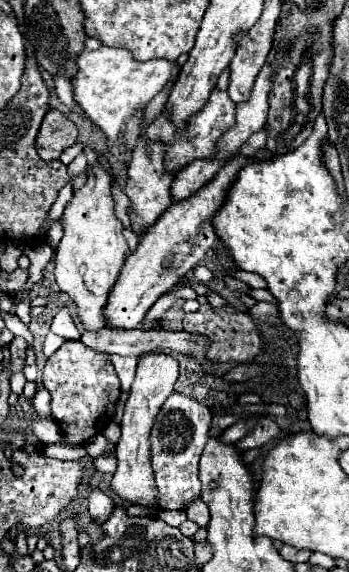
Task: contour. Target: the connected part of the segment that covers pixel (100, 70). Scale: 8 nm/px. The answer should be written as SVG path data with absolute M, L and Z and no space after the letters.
M107 48L83 50L77 56L77 74L71 78L73 100L81 106L85 116L97 124L109 140L117 140L123 134L127 120L139 108L145 108L147 102L161 92L161 88L179 76L179 66L169 60L153 58L147 62L137 62L125 48Z

